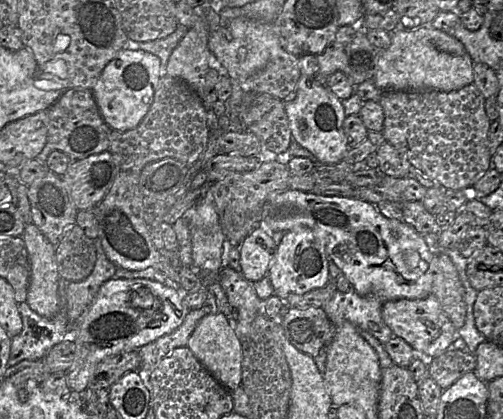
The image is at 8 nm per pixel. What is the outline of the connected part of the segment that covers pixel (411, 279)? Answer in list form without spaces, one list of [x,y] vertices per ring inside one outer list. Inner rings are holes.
[[[287,189],[270,198],[262,208],[261,227],[267,234],[309,228],[321,241],[328,261],[332,261],[361,296],[374,295],[383,302],[424,299],[432,294],[436,258],[422,234],[403,220],[384,217],[372,203],[353,197],[323,196]]]

